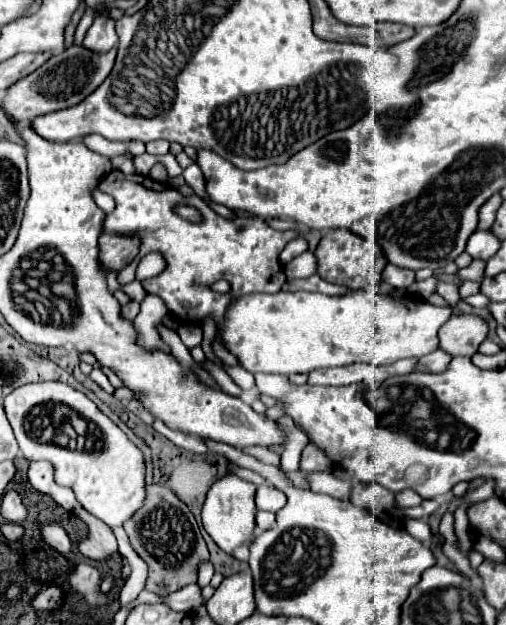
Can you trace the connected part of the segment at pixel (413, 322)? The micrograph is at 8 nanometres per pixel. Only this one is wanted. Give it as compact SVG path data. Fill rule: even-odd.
M336 284L332 294L308 290L248 294L226 312L222 340L248 372L286 376L354 362L384 366L400 358L420 358L434 352L438 348L436 334L452 316L452 308L430 304L412 294L394 300L378 294L379 284L358 290Z

